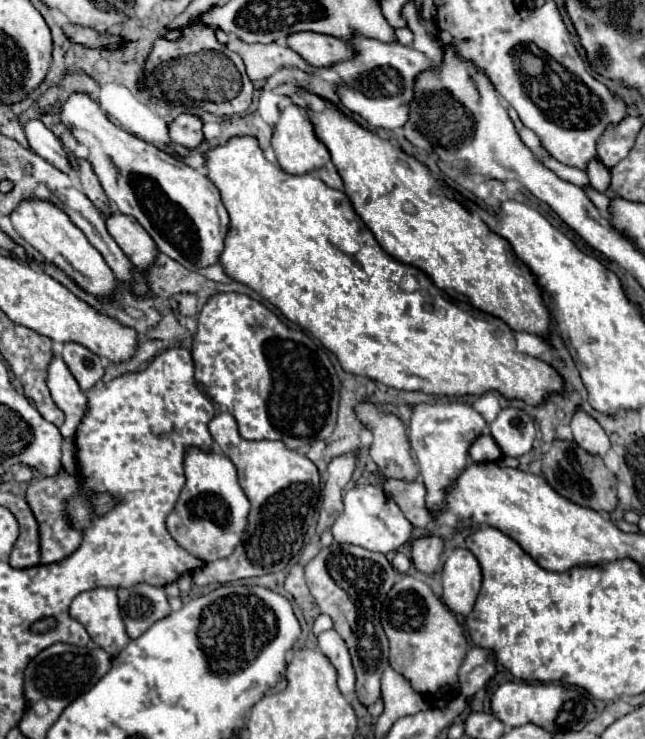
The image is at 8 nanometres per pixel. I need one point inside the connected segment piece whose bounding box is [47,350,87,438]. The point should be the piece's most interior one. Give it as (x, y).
(66, 394)

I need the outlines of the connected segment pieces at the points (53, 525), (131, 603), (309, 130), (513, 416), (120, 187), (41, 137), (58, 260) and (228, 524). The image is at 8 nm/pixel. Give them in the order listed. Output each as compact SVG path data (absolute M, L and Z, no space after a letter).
M62 470L55 476L47 476L47 478L41 478L37 482L31 482L27 492L25 492L25 500L39 524L39 544L41 544L41 562L43 564L53 564L53 562L59 562L67 556L71 556L79 544L81 544L81 532L77 530L71 530L65 516L63 516L63 502L65 498L73 496L73 494L79 494L81 492L81 484L75 476L71 476L69 472Z
M151 584L119 588L117 596L127 634L131 638L139 638L151 624L155 624L171 612L165 590Z
M289 104L283 112L281 112L281 120L275 126L273 132L273 140L271 146L275 150L277 162L279 166L287 172L287 174L309 174L315 172L319 168L323 168L331 158L329 158L329 150L319 142L319 138L313 134L313 124L309 122L307 114L303 108Z
M503 408L489 424L491 436L501 446L505 456L519 458L533 448L535 426L533 418L519 408Z
M73 92L59 110L59 120L69 128L69 132L77 138L79 144L89 148L89 164L93 172L97 174L107 198L123 212L133 216L155 240L157 248L165 252L169 258L177 260L189 270L197 270L201 266L217 264L217 258L221 254L225 230L229 228L229 214L217 194L217 188L205 178L203 172L187 166L183 160L173 156L171 152L165 152L125 130L115 126L99 108L95 100L89 98L89 94Z
M27 120L27 124L23 126L23 132L27 136L29 148L35 154L39 154L41 158L45 158L47 162L51 162L53 166L57 166L59 170L63 170L67 174L73 172L61 142L49 128L45 128L45 124L41 120Z
M27 198L23 200L13 212L11 222L15 230L35 248L43 254L45 260L59 266L63 272L67 272L79 286L83 286L87 292L107 300L111 294L111 288L115 286L115 274L105 266L105 260L97 250L93 250L91 242L77 230L77 226L71 222L71 218L53 202L41 200L41 198Z
M189 448L185 454L185 476L187 484L173 512L167 516L169 534L179 546L203 562L229 556L245 534L251 506L237 482L233 462L221 454L205 454L197 448Z

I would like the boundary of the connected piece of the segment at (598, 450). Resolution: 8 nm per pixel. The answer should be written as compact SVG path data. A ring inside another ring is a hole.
M581 408L575 410L573 418L571 418L571 430L573 430L573 438L575 442L589 450L591 454L599 454L605 456L609 450L609 438L605 434L605 430L597 424L597 420L593 416L589 416L587 412L583 412Z

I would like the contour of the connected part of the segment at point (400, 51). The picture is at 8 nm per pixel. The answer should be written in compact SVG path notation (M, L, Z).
M357 38L357 42L347 42L357 50L355 58L341 62L341 66L329 66L343 80L337 84L337 94L341 102L365 118L371 126L401 130L409 120L409 102L415 98L415 80L421 72L433 68L433 62L425 58L419 50L403 46L399 42L373 42L373 38Z

